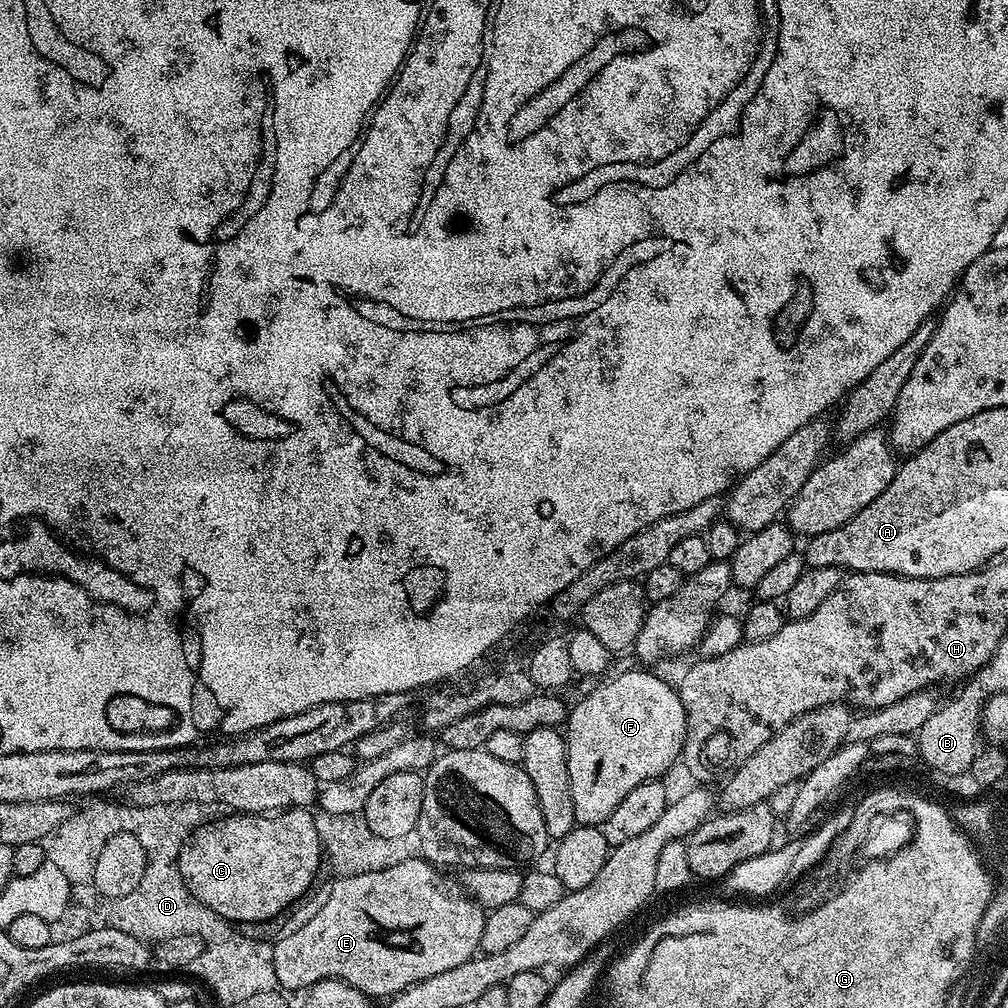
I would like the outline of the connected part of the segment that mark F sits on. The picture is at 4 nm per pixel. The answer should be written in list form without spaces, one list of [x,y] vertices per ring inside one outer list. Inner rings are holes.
[[[633,670],[631,672],[627,672],[626,674],[622,674],[621,676],[614,676],[608,679],[605,679],[603,682],[605,684],[600,684],[596,689],[593,690],[589,696],[584,696],[580,701],[575,705],[574,703],[571,705],[570,711],[568,713],[568,718],[566,721],[566,739],[568,741],[568,765],[570,766],[570,794],[574,794],[574,818],[576,819],[577,825],[580,826],[600,826],[603,825],[604,820],[606,818],[610,818],[610,814],[612,811],[618,807],[618,802],[622,802],[622,798],[626,798],[626,794],[630,794],[630,790],[634,790],[634,786],[642,786],[642,782],[650,782],[651,780],[659,780],[665,774],[664,771],[667,770],[668,767],[671,766],[672,763],[679,761],[681,759],[682,753],[684,751],[684,739],[686,738],[686,714],[684,713],[684,707],[682,706],[682,702],[680,701],[679,691],[675,687],[672,688],[667,684],[666,681],[663,680],[660,676],[655,676],[655,671],[652,670],[640,670],[644,672],[639,672],[639,670]]]

